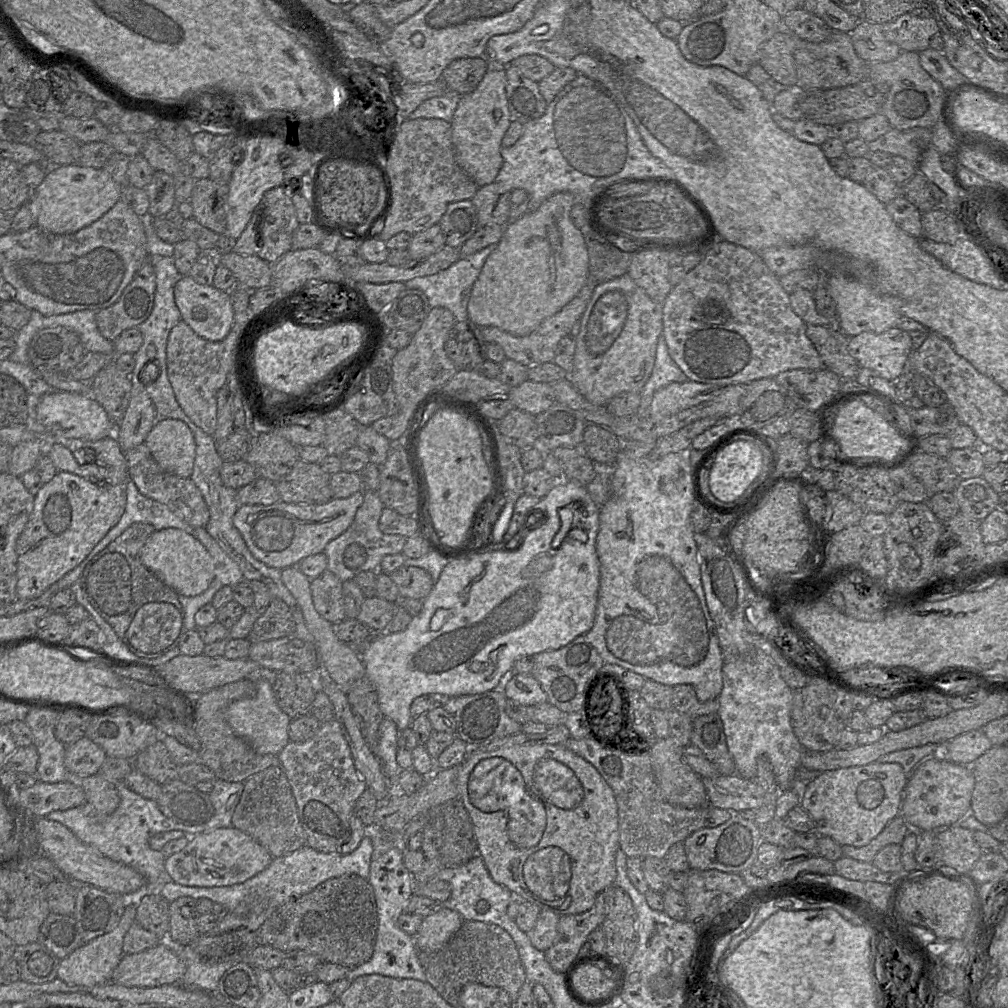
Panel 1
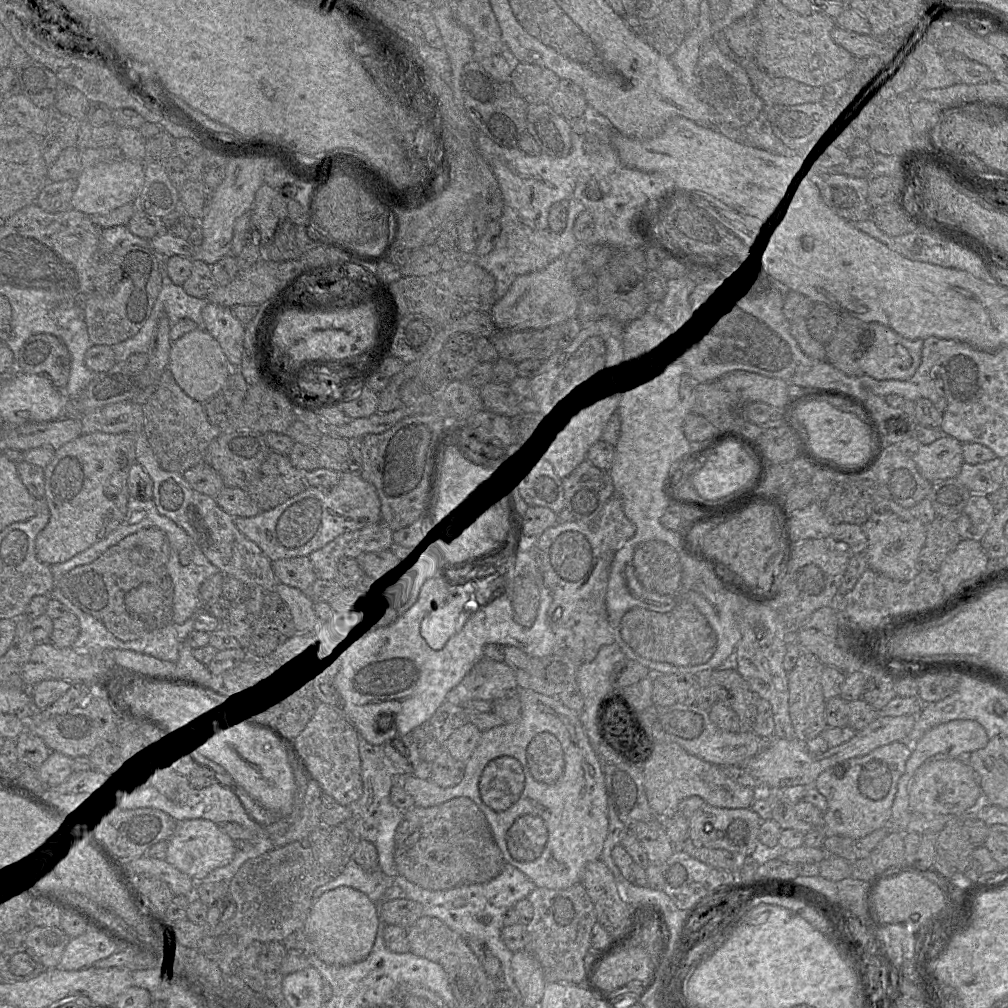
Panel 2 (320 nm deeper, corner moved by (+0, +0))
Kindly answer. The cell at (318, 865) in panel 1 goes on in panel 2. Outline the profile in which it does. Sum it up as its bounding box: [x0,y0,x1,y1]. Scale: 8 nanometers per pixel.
[313,859,395,903]

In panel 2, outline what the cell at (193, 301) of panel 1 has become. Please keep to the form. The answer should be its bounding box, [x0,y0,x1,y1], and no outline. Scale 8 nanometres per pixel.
[202,301,245,369]

